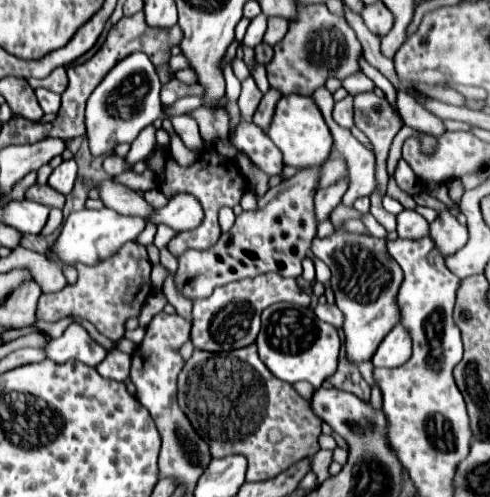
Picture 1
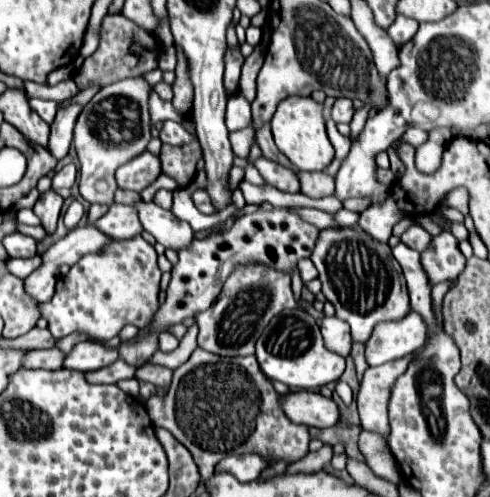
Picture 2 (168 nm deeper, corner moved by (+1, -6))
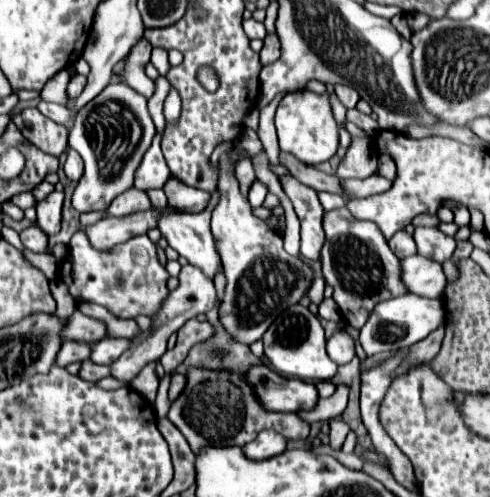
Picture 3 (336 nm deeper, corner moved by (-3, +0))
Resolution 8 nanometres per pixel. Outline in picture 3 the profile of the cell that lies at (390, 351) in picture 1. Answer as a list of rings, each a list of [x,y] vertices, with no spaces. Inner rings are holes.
[[[408,293],[404,297],[394,297],[388,301],[382,301],[376,305],[374,313],[370,315],[368,323],[360,331],[360,345],[364,347],[366,355],[378,355],[386,351],[396,351],[402,347],[410,347],[424,337],[428,337],[442,321],[444,307],[440,299],[428,299],[428,297],[416,297],[414,293]]]

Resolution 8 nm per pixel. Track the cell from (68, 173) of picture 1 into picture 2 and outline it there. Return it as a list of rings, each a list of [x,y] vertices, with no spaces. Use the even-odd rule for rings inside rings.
[[[68,163],[64,165],[52,179],[52,189],[60,189],[60,187],[66,187],[70,189],[76,181],[76,165],[74,163]]]

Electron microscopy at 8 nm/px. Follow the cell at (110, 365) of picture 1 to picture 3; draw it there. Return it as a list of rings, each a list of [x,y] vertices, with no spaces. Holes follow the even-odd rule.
[[[84,361],[82,363],[82,369],[80,369],[80,373],[78,373],[80,377],[84,377],[84,381],[100,381],[100,379],[104,379],[104,377],[108,377],[110,375],[110,367],[106,367],[106,365],[96,365],[96,363],[92,363],[92,361]]]

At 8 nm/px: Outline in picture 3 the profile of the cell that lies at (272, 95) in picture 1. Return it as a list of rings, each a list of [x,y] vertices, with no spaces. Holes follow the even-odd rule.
[[[280,151],[280,165],[284,165],[300,183],[304,183],[316,191],[330,191],[330,193],[342,195],[340,181],[336,179],[336,175],[328,175],[328,173],[322,173],[314,167],[308,167],[300,159],[296,159],[294,155],[284,153],[284,151]]]

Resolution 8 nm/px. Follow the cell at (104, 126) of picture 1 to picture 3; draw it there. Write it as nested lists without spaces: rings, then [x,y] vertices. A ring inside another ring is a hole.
[[[110,83],[94,97],[74,119],[68,145],[76,149],[84,161],[84,175],[72,195],[76,211],[106,211],[110,201],[132,187],[136,165],[148,151],[156,127],[146,107],[146,99],[124,83]]]

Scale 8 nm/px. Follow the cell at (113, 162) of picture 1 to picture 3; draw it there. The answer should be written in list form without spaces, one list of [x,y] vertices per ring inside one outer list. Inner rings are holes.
[[[156,135],[154,143],[150,145],[150,149],[146,151],[140,167],[136,169],[134,175],[134,187],[140,191],[148,191],[148,189],[162,189],[164,183],[170,177],[168,165],[164,161],[164,155],[161,150],[162,135]]]

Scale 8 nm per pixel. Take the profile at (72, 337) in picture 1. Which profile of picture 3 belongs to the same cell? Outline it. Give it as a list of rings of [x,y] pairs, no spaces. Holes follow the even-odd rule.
[[[100,339],[92,345],[90,361],[98,365],[112,365],[128,349],[128,339]]]

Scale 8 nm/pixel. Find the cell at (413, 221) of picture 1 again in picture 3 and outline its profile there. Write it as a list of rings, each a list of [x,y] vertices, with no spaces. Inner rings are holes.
[[[416,227],[414,241],[418,245],[418,253],[432,257],[434,261],[446,261],[452,257],[456,249],[456,241],[448,235],[444,235],[436,227]]]

